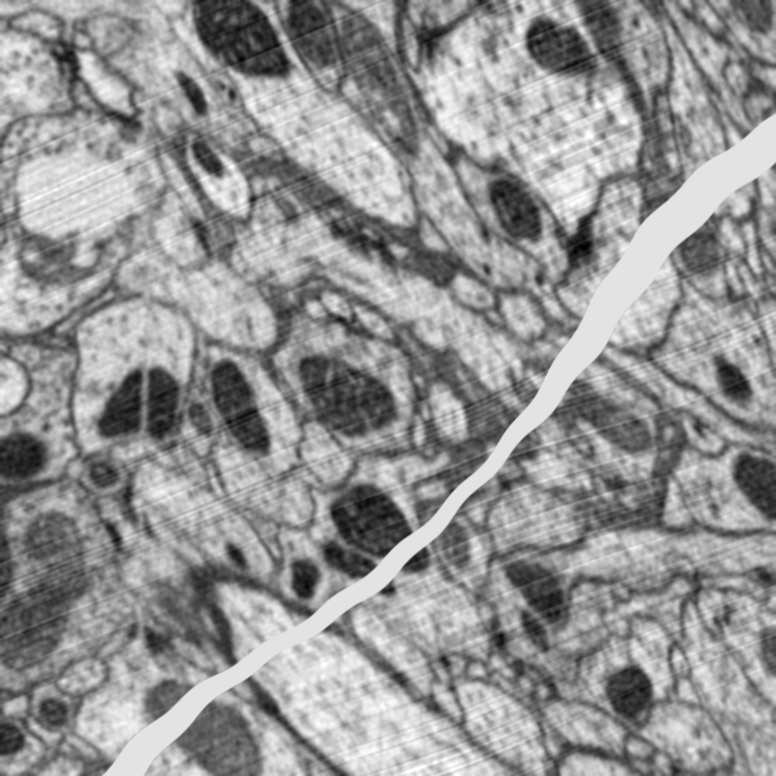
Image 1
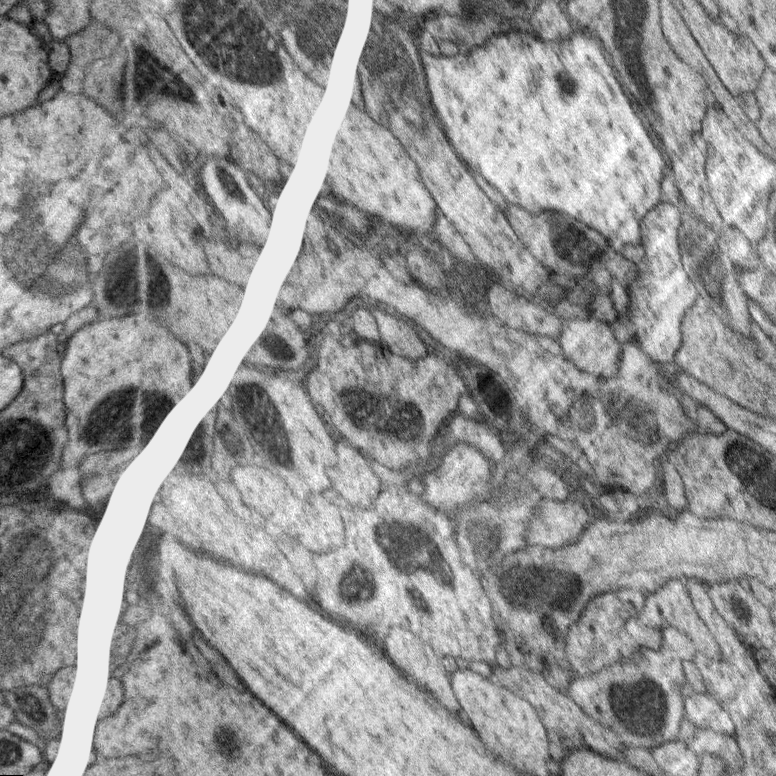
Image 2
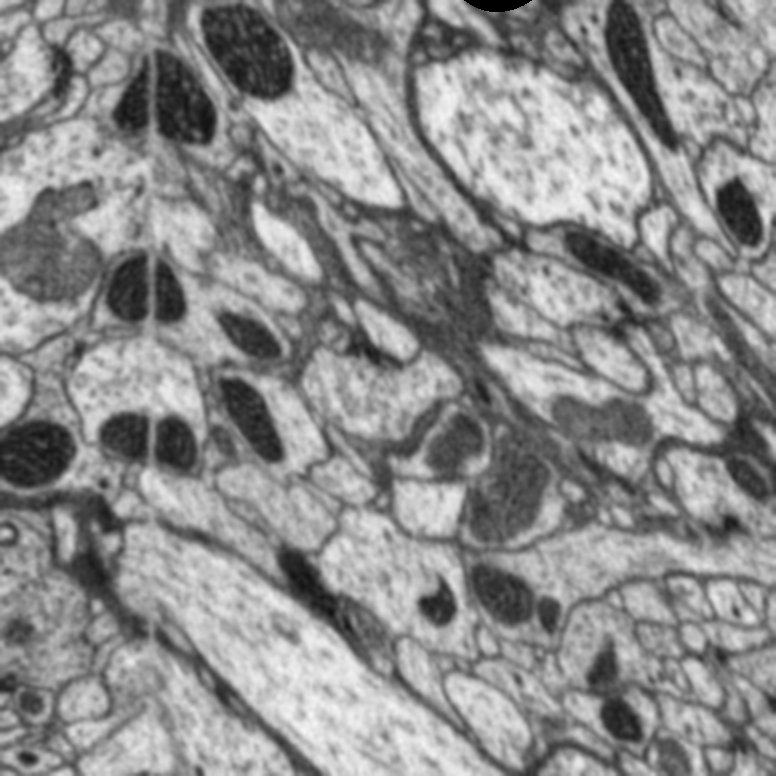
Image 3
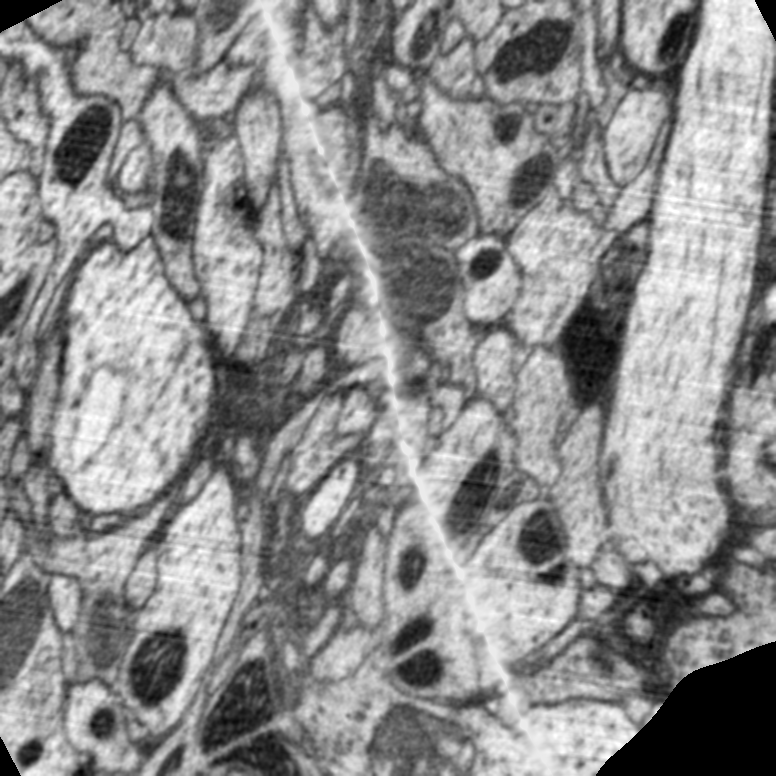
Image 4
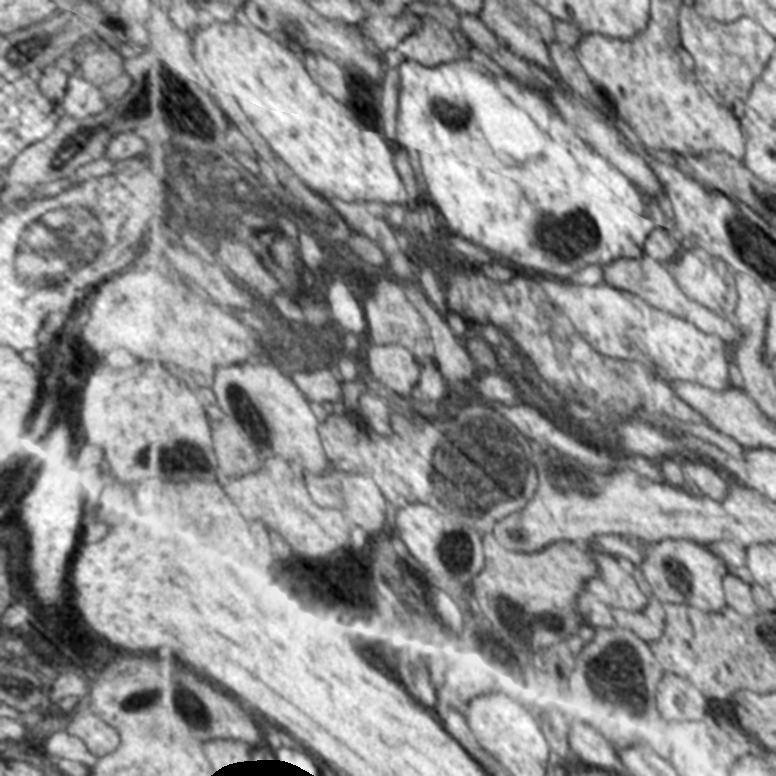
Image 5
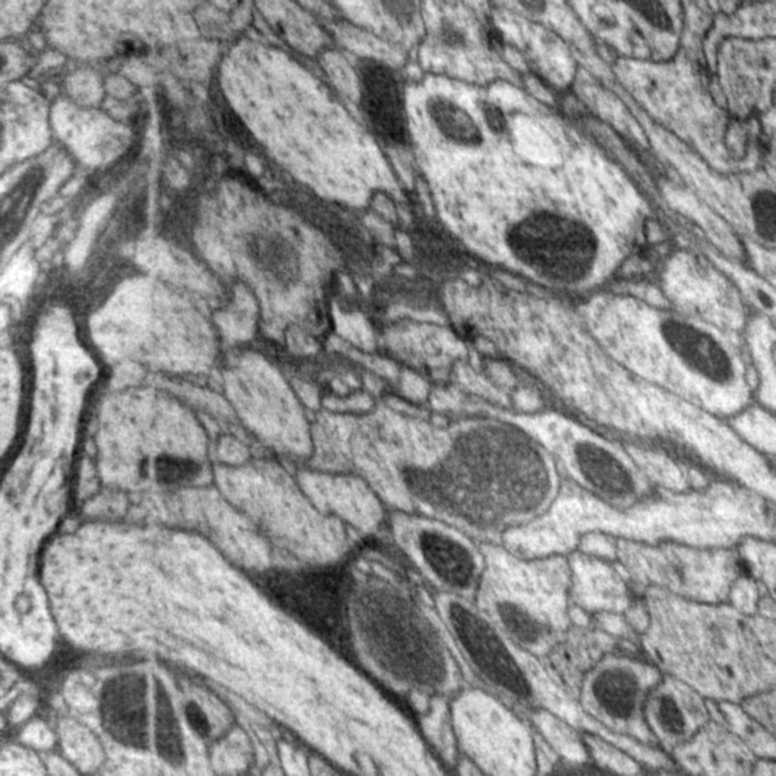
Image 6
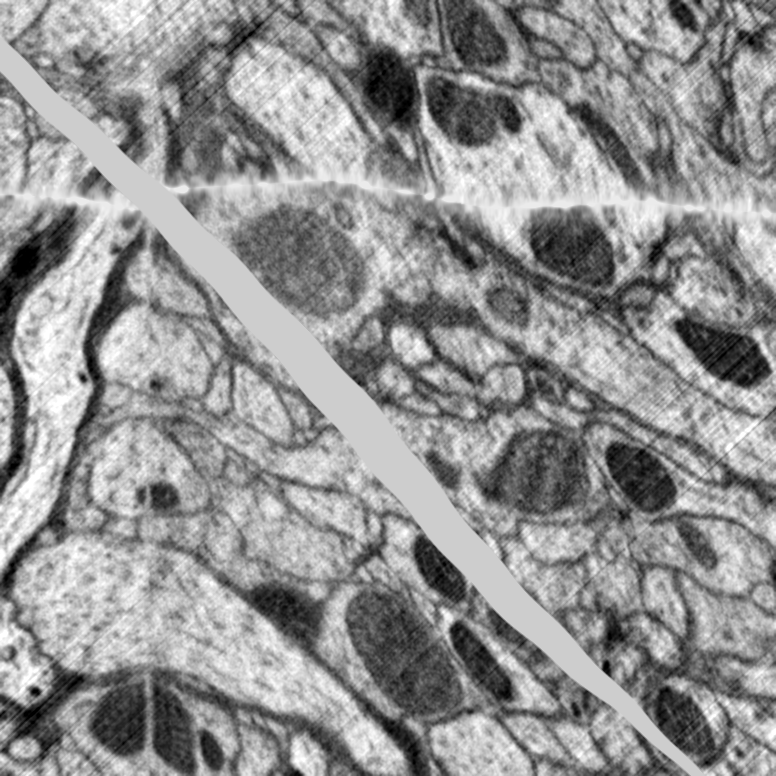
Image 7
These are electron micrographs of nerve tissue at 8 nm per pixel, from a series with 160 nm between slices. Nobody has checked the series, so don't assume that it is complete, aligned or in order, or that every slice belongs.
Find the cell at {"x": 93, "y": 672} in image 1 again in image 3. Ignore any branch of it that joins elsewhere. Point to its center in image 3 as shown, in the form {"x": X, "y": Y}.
{"x": 84, "y": 699}

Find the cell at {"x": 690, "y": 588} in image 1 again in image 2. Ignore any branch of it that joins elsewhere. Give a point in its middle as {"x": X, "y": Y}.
{"x": 672, "y": 607}

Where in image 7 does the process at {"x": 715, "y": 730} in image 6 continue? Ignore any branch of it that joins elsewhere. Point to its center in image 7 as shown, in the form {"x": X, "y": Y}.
{"x": 756, "y": 763}

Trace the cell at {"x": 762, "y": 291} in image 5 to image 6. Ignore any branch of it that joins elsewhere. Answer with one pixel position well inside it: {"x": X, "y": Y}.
{"x": 762, "y": 335}

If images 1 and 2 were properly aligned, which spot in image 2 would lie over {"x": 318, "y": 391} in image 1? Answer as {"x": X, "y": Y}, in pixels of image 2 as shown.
{"x": 344, "y": 407}

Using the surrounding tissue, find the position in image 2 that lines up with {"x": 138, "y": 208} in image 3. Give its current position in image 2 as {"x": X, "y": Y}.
{"x": 126, "y": 203}

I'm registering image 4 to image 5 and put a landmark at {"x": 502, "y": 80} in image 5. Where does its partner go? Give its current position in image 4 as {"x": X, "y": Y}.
{"x": 63, "y": 418}

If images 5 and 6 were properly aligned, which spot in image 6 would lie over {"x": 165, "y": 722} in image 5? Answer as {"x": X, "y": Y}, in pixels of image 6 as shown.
{"x": 148, "y": 715}

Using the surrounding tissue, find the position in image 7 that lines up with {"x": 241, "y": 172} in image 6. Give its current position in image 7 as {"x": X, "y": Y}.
{"x": 246, "y": 160}

